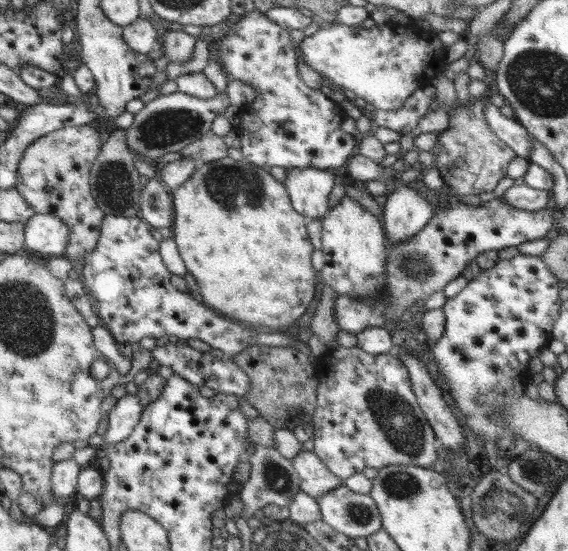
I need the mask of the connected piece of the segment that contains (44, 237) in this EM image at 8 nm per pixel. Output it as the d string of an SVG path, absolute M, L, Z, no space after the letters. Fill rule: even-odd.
M35 213L24 226L25 248L43 258L64 257L68 226L51 213Z

